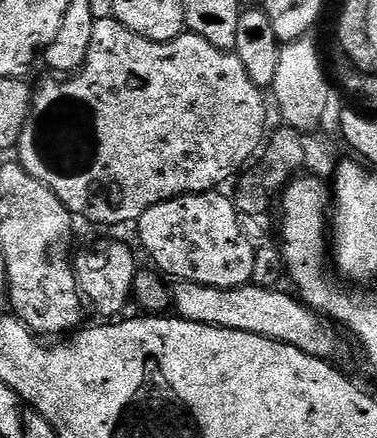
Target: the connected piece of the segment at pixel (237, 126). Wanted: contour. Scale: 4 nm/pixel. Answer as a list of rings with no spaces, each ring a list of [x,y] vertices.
[[[97,20],[93,26],[93,42],[89,46],[89,54],[85,58],[83,67],[70,78],[51,78],[40,88],[34,89],[31,98],[31,113],[25,122],[25,130],[21,134],[17,145],[18,163],[22,164],[24,170],[33,174],[57,198],[61,198],[63,205],[76,217],[84,216],[95,224],[127,224],[138,222],[141,214],[149,210],[149,206],[157,206],[157,202],[172,200],[178,196],[188,196],[191,192],[214,192],[223,184],[242,164],[251,160],[255,151],[262,149],[265,137],[268,135],[265,116],[265,102],[263,91],[256,86],[245,74],[245,66],[241,66],[241,58],[235,56],[234,51],[222,52],[213,46],[213,42],[205,42],[197,34],[184,31],[182,36],[162,44],[153,42],[139,36],[133,30],[129,30],[120,20]]]

